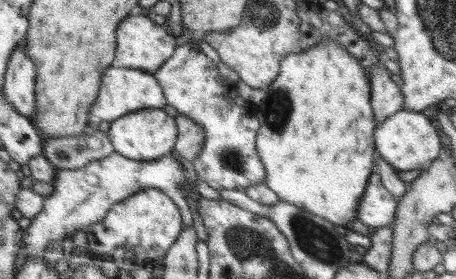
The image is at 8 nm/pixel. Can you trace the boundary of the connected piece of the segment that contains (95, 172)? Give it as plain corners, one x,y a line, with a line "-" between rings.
111,153
107,158
93,160
78,169
57,170
51,185
53,192
46,198
41,212
31,219
31,224
25,228
25,253
26,260
33,255
45,254
47,244
51,240
63,242
65,237
73,240
78,230
87,230
87,226
101,221
108,216
117,202
133,196
137,191
148,188
158,188
175,202
179,208
182,220
182,229
193,226
193,216
189,210
186,196
183,195
185,186
186,169
181,162
171,153
153,160
136,161
119,153

